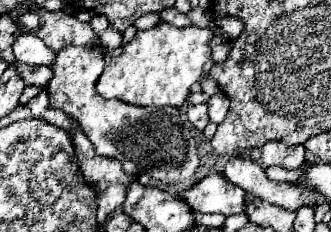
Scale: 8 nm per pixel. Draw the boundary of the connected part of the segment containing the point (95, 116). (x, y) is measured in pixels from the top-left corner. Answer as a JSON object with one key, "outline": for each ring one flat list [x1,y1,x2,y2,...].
{"outline":[[64,46,56,62,52,64,54,78,48,84,48,96,50,96,50,106,64,110,68,116,76,118,80,124,82,132,88,136,88,140,94,144,94,152,98,156,114,158,122,164,126,174,142,176,148,174,150,178,166,184,166,186,186,186,194,180,194,174,198,170,198,150,196,150,196,140,192,132,184,126,180,120,180,114,176,108,140,108,132,104,124,104,122,100,106,100,96,92,96,80,100,78,104,70,104,54,98,48,92,46]]}

